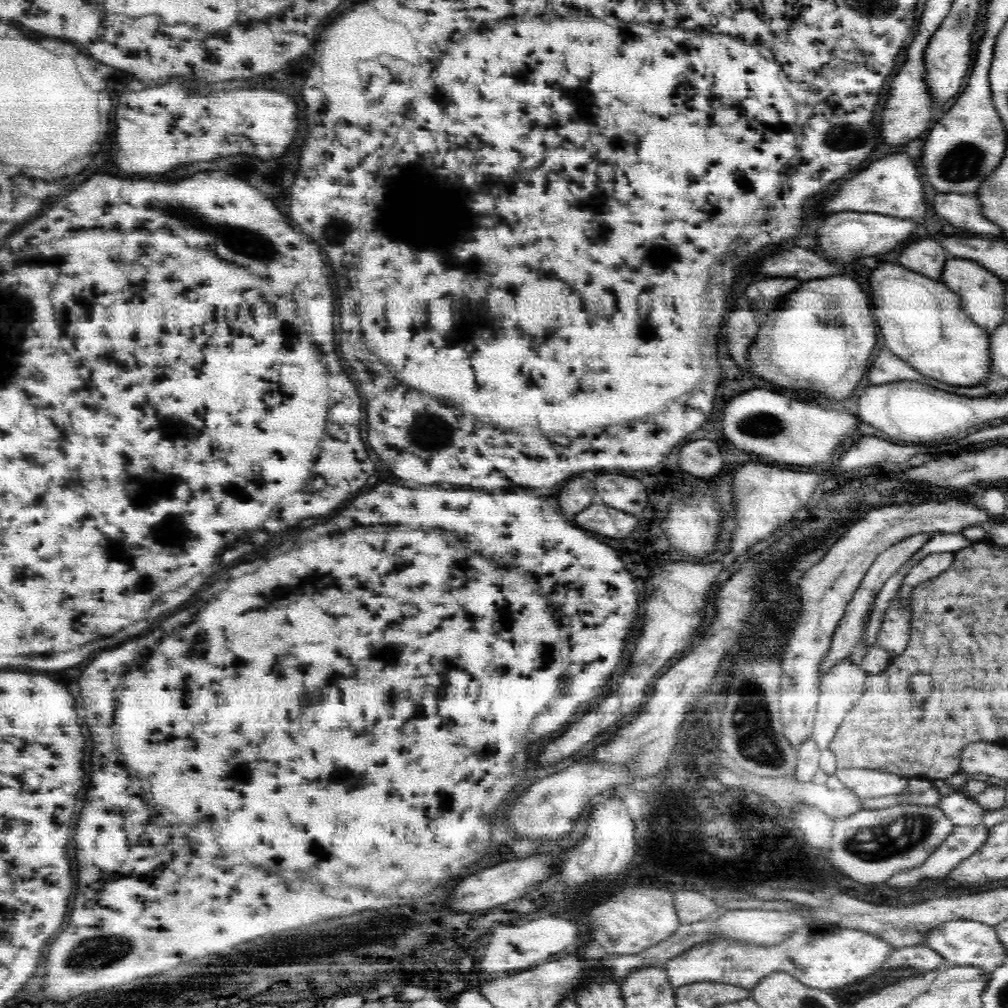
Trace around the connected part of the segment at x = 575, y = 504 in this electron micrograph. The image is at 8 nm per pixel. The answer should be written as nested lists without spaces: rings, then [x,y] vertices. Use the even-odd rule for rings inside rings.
[[[580,478],[580,480],[572,480],[568,482],[560,496],[558,496],[558,502],[560,502],[560,512],[564,514],[578,514],[581,510],[588,508],[592,504],[592,498],[597,494],[594,484],[586,478]]]

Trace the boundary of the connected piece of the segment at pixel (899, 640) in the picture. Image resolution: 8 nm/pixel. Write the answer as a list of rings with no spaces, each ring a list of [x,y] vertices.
[[[894,597],[884,616],[885,620],[880,626],[876,645],[888,651],[894,658],[904,652],[909,639],[912,622],[910,605],[905,606]]]

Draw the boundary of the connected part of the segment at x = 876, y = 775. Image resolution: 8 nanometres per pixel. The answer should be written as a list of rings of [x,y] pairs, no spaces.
[[[837,769],[835,775],[863,799],[902,794],[907,785],[906,777],[882,770]]]

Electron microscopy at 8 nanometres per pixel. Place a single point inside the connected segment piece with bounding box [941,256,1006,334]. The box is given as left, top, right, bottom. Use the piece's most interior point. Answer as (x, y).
(981, 292)

